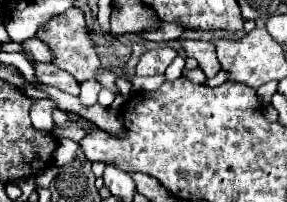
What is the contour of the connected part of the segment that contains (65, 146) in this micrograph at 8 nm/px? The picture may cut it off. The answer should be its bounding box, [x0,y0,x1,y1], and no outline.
[54,139,78,165]

